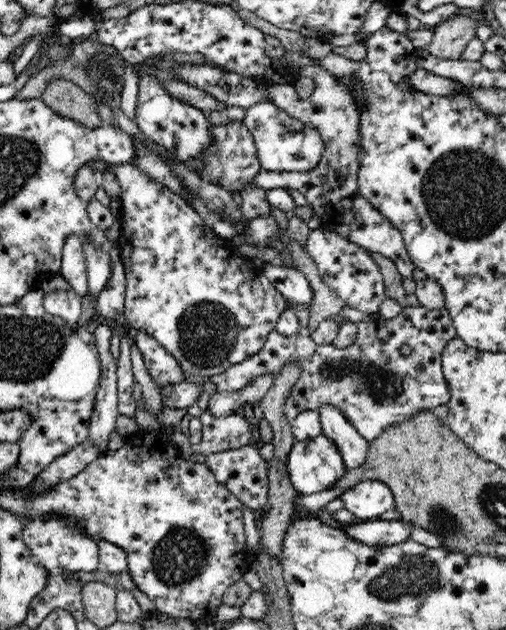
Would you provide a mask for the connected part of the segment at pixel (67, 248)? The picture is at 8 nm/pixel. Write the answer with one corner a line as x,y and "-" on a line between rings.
74,235
66,237
59,272
70,283
71,290
84,298
88,293
87,264
83,242

